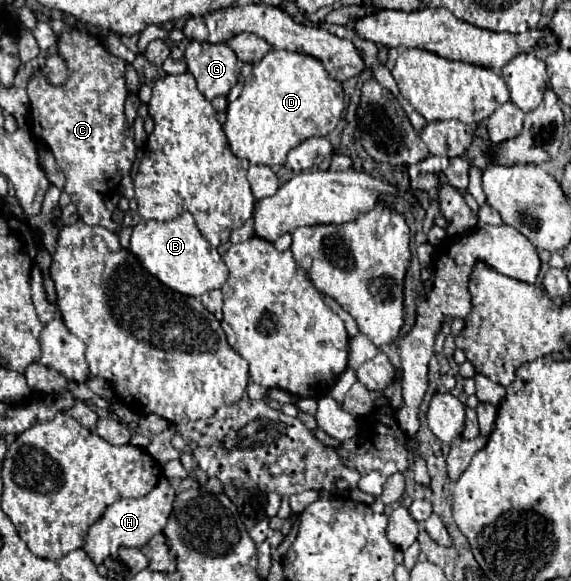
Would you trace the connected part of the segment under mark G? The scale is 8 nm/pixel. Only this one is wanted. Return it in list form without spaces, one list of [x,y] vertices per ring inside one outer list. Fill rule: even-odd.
[[[191,42],[185,50],[187,70],[195,76],[199,92],[213,100],[215,96],[227,96],[239,80],[237,56],[227,44]]]

